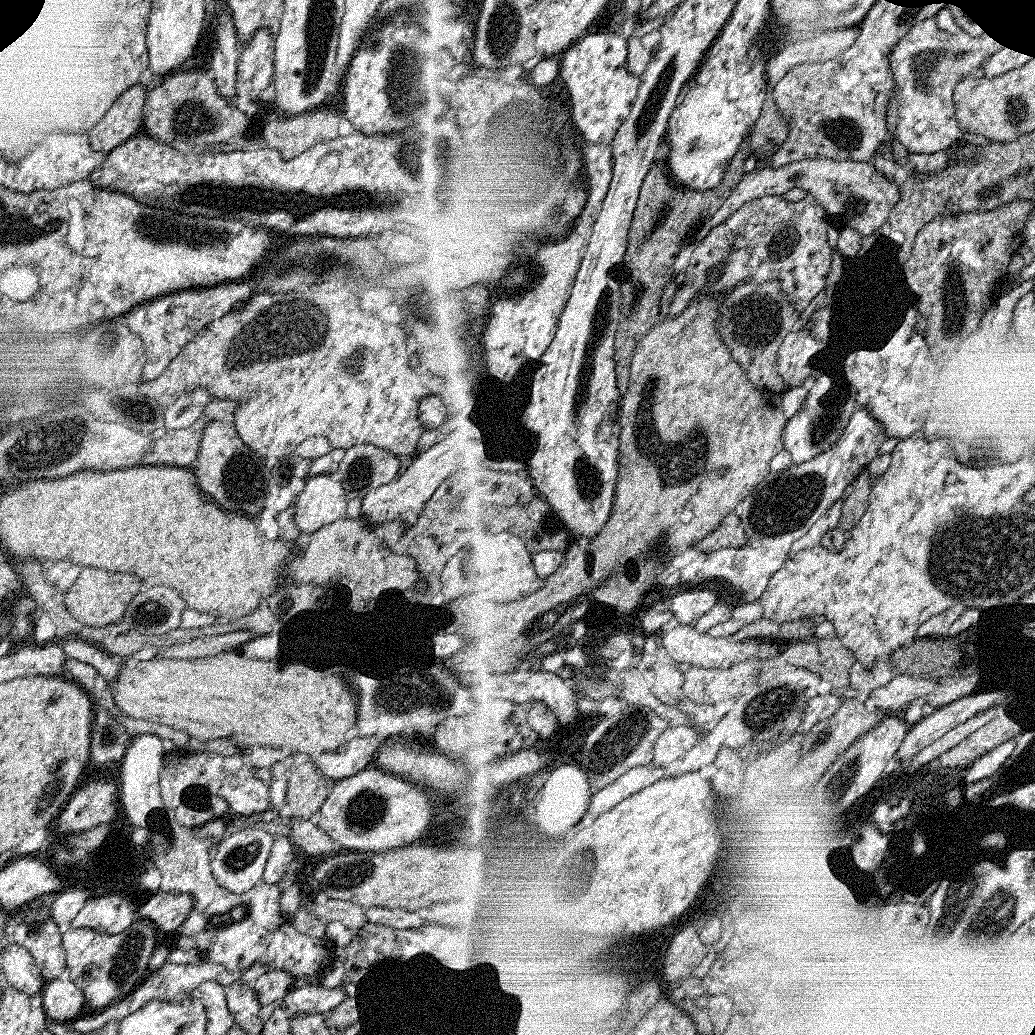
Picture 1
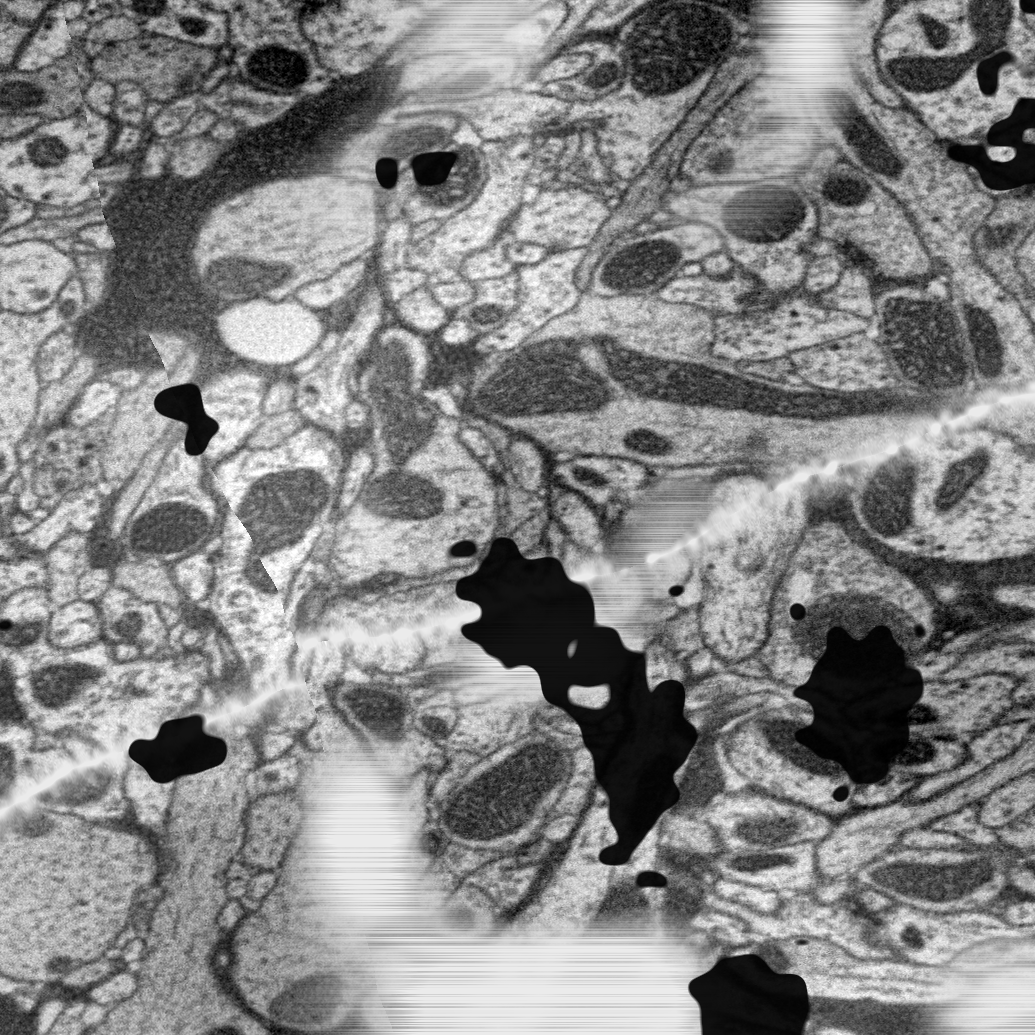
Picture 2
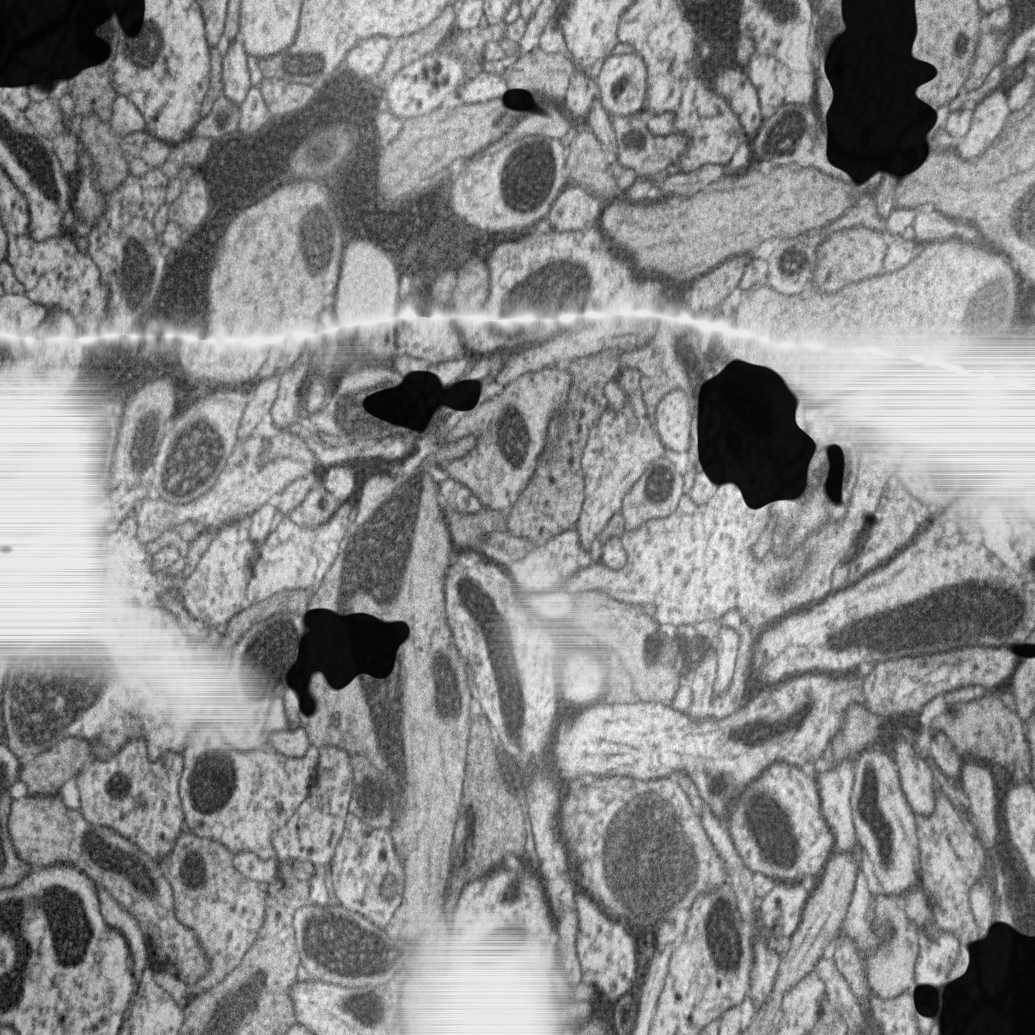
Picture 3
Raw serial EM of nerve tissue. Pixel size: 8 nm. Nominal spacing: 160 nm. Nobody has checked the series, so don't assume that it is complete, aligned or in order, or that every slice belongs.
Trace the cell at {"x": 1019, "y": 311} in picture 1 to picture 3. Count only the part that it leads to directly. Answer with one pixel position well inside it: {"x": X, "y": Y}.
{"x": 115, "y": 915}

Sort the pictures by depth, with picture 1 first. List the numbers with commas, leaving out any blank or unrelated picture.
1, 3, 2

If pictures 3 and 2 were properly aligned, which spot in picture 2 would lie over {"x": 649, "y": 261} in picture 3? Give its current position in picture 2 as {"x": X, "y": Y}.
{"x": 254, "y": 657}

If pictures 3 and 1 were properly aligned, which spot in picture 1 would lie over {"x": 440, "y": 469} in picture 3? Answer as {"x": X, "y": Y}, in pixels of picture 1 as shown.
{"x": 556, "y": 600}

